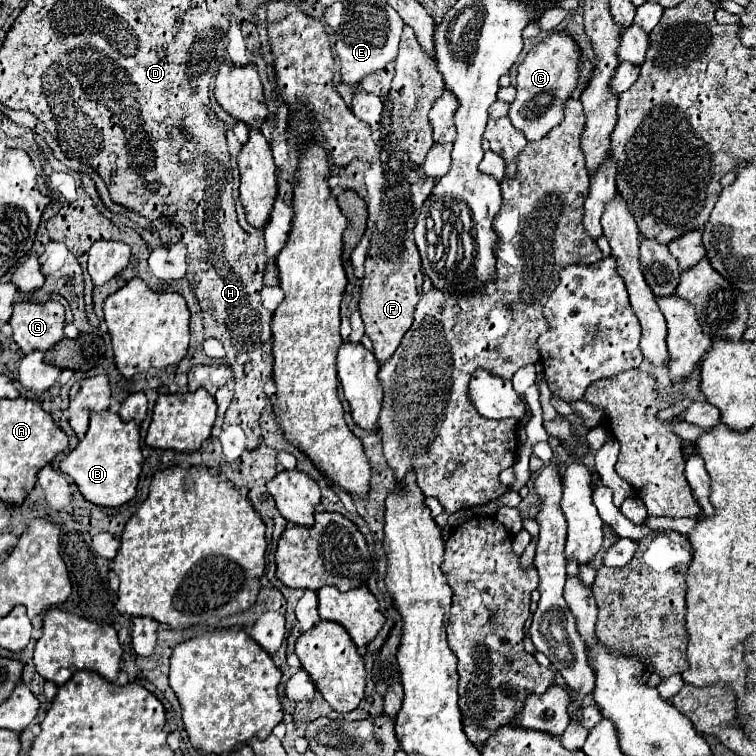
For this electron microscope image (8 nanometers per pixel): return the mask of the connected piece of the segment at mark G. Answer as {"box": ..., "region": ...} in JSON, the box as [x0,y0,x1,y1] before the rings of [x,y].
{"box":[9,301,65,355],"region":[[[57,301],[47,303],[17,303],[13,305],[13,315],[9,319],[9,325],[13,327],[13,341],[19,345],[19,349],[27,355],[31,351],[47,351],[53,345],[57,345],[63,339],[63,327],[65,327],[65,309]]]}

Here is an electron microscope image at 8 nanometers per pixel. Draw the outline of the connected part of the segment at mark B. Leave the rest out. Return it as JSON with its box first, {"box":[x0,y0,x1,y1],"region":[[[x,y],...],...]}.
{"box":[61,413,143,507],"region":[[[93,413],[83,441],[61,461],[61,471],[79,487],[81,495],[101,507],[119,507],[137,493],[137,481],[143,467],[141,435],[137,423],[125,423],[117,413]]]}

